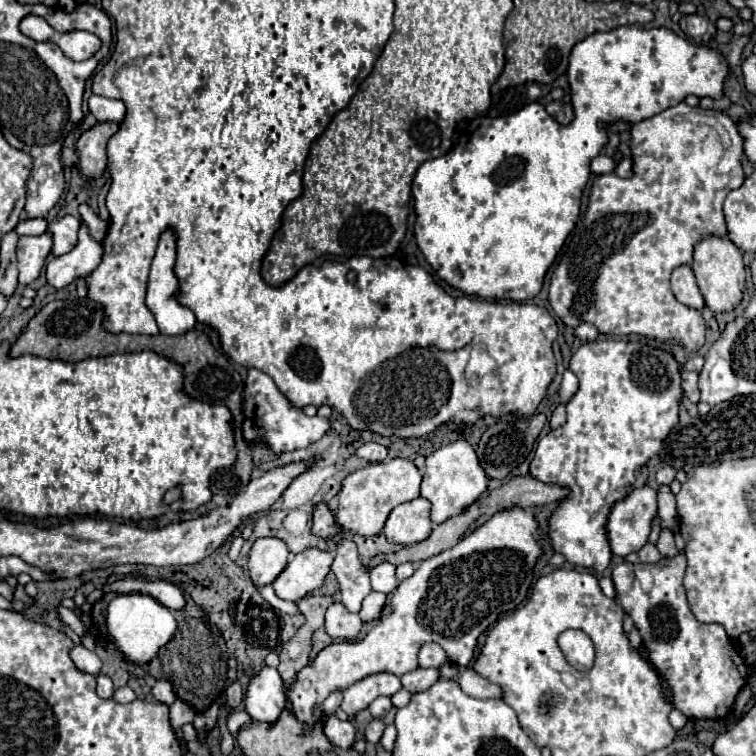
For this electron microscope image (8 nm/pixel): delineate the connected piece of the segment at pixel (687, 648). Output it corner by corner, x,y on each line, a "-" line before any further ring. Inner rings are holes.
679,552
673,558
661,558
655,564
627,564
621,562
613,568
613,582
615,582
615,590
617,590
617,602
623,606
625,612
631,614
635,626
641,632
643,644
649,650
649,662
657,668
657,672
667,680
667,684
671,686
673,692
673,702
675,708
681,710
687,718
725,718
735,702
737,692
743,688
745,678
747,678
747,668
743,658
739,656
737,648
733,646
731,638
727,636
725,628
721,624
705,624
699,622
689,606
687,606
687,598
685,598
685,590
683,590
683,574
687,568
687,558
683,552
-
635,570
649,570
653,576
653,586
651,590
643,590
641,582
633,576

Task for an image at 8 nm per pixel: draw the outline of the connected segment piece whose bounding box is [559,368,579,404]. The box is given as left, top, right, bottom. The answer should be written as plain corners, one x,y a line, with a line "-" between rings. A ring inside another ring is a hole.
567,368
565,370
565,374
563,374
563,382
561,382
561,390
559,390
559,396
561,396
561,402
565,404
575,392
577,392
577,386
579,386
579,382
577,382
577,376

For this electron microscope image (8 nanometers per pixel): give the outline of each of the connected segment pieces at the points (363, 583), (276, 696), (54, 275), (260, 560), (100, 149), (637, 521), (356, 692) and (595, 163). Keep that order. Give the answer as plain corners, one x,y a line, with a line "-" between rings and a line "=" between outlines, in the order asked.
343,540
335,550
335,562
331,566
341,586
341,602
343,606
357,614
361,610
363,598
371,592
369,574
357,554
357,546
349,540
=
265,666
251,676
245,692
245,712
259,722
275,722
285,706
285,688
277,668
=
85,222
79,228
77,246
63,256
55,256
47,264
47,280
63,280
63,286
71,284
77,276
87,276
101,262
101,244
95,242
89,234
=
257,538
251,552
247,568
251,572
251,580
261,584
271,584
287,566
289,548
279,538
=
99,122
77,140
78,167
85,176
99,178
107,166
107,140
117,132
115,122
=
649,486
633,490
623,500
617,500
607,518
607,538
611,552
625,558
647,544
651,520
657,514
657,491
=
389,672
371,674
371,676
365,676
363,680
351,684
343,692
341,708
347,712
349,718
353,718
355,712
367,708
375,698
379,698
379,696
393,696
401,688
403,688
401,680
395,674
389,674
=
599,154
597,158
591,160
591,172
593,172
595,176
599,176
599,174
609,174
609,172
613,172
613,168
615,168
615,160
609,158
609,156

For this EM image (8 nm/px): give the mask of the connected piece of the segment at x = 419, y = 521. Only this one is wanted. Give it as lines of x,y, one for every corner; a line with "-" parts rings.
423,498
395,506
383,528
387,540
401,546
411,546
415,542
427,540
433,530
429,510
431,502

